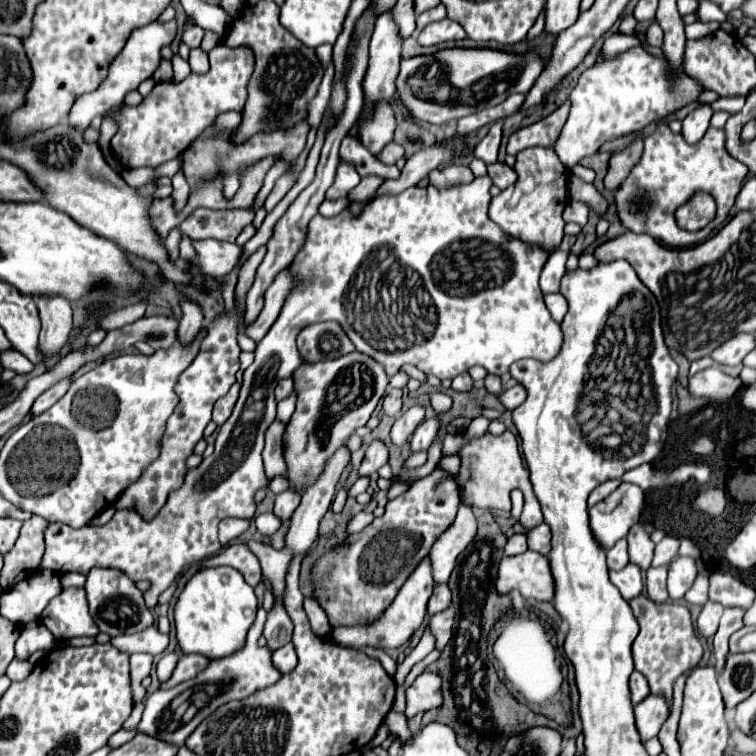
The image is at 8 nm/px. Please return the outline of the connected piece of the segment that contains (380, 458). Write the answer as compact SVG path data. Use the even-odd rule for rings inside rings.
M371 441L371 445L367 447L367 453L365 453L365 457L357 469L357 475L369 477L371 473L375 473L379 467L383 467L387 463L387 457L389 457L389 453L387 453L385 443L383 441Z

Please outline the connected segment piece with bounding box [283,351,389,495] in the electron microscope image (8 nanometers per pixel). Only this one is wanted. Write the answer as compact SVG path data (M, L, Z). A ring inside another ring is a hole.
M353 351L331 361L303 361L293 373L293 381L297 409L283 433L283 453L287 461L289 487L303 495L311 485L315 485L331 455L345 445L357 427L363 427L369 421L389 379L383 365L359 351Z

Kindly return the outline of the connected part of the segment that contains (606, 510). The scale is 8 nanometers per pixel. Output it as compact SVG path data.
M621 483L609 497L589 509L589 523L595 541L609 551L615 541L627 535L631 525L641 517L645 495L639 485Z

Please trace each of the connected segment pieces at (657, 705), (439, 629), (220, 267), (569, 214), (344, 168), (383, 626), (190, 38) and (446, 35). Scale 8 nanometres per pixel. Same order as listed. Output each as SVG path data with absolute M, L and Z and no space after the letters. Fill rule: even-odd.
M649 695L645 701L635 705L635 725L641 735L641 741L649 741L659 735L661 725L667 721L669 709L663 697Z
M445 609L445 613L437 613L429 621L429 631L435 637L435 649L437 651L443 651L451 639L453 617L455 617L455 609Z
M215 239L205 241L193 241L193 247L199 257L199 267L205 275L213 277L225 277L241 263L243 247L237 243L225 243Z
M569 203L565 207L565 213L563 213L563 219L569 223L579 223L581 227L584 227L588 220L588 206L583 203Z
M340 161L337 167L337 175L333 185L327 189L325 197L327 199L339 199L339 197L347 197L347 193L361 181L361 177L357 173L355 167L351 163Z
M427 559L419 563L419 569L411 573L411 577L405 581L401 591L397 593L395 601L387 607L387 611L381 615L379 621L375 621L369 627L339 627L333 629L333 637L339 645L349 647L349 649L363 649L363 647L373 647L373 649L399 649L405 645L413 633L421 627L425 613L427 613L427 603L433 595L433 577L431 577L431 565Z
M191 27L191 29L187 29L187 31L183 33L183 41L193 49L193 47L199 47L199 45L201 45L203 35L205 35L205 31L203 31L201 27Z
M445 17L441 21L435 21L423 27L417 35L417 41L421 45L435 45L441 41L453 41L453 39L463 39L463 37L467 37L463 27L457 21L451 21L449 17Z

